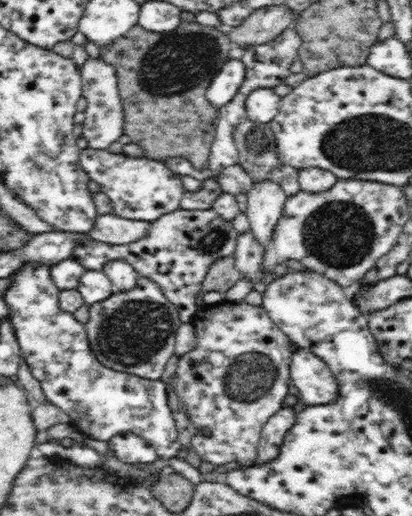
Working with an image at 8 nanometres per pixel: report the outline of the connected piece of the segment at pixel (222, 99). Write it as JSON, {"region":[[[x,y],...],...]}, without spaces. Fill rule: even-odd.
{"region":[[[229,59],[208,85],[205,96],[212,106],[226,105],[240,89],[246,75],[246,67],[241,59]]]}

